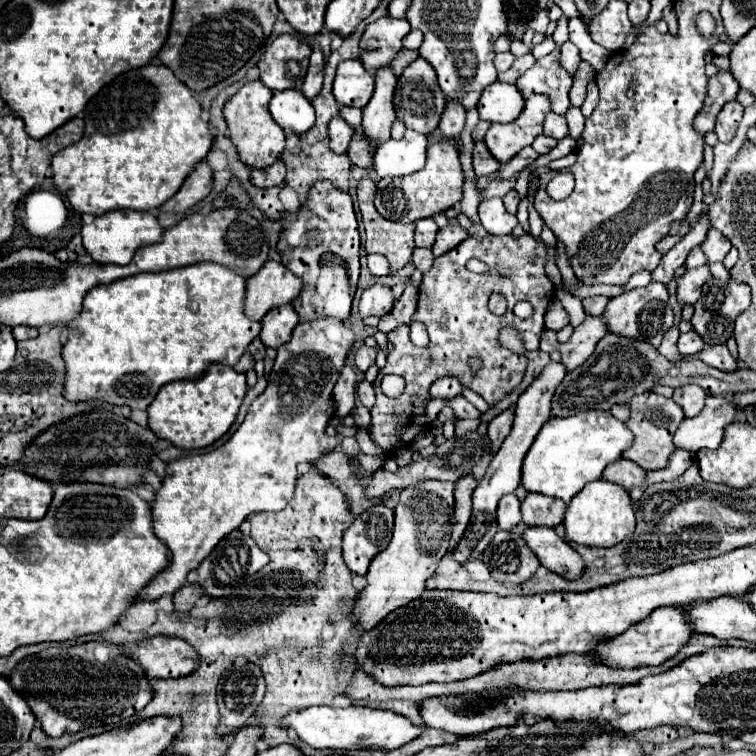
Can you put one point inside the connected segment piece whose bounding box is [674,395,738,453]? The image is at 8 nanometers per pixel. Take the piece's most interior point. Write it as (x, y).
(704, 431)

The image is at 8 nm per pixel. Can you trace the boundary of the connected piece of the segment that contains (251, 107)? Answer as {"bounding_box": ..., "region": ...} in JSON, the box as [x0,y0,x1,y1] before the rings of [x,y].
{"bounding_box":[224,79,284,169],"region":[[[258,79],[258,81],[246,83],[224,105],[224,119],[228,123],[228,137],[230,137],[232,145],[236,147],[240,161],[252,169],[266,169],[266,167],[274,165],[284,149],[284,131],[280,125],[274,123],[274,119],[268,111],[270,97],[272,97],[272,91],[268,87],[264,87],[264,83],[260,83],[260,79]]]}

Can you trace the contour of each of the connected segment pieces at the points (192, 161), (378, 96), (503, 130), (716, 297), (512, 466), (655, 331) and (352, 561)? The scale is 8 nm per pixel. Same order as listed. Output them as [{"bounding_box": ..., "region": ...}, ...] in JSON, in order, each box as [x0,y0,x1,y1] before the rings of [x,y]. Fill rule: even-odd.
[{"bounding_box":[52,65,214,217],"region":[[[144,65],[116,77],[88,101],[82,113],[86,123],[82,139],[52,157],[54,187],[66,195],[76,213],[92,213],[98,217],[112,209],[156,211],[180,189],[194,165],[202,161],[212,147],[214,135],[210,133],[210,125],[200,119],[200,111],[200,103],[188,87],[164,65]]]},{"bounding_box":[362,65,396,145],"region":[[[390,65],[376,71],[376,89],[370,103],[362,109],[362,131],[374,143],[380,145],[390,139],[390,127],[396,121],[392,97],[396,87],[396,73]]]},{"bounding_box":[484,95,550,165],"region":[[[530,95],[526,99],[524,111],[516,121],[506,125],[496,123],[488,129],[484,143],[490,155],[504,165],[524,147],[532,145],[532,141],[542,133],[542,123],[548,111],[550,103],[548,99],[544,99],[544,95]]]},{"bounding_box":[692,277,750,345],"region":[[[712,277],[702,285],[702,297],[694,303],[692,325],[698,331],[698,335],[704,339],[706,345],[726,343],[734,333],[736,317],[742,311],[746,311],[748,305],[750,305],[750,287],[748,287],[748,283],[738,283],[734,279],[722,281],[722,279]]]},{"bounding_box":[452,361,566,565],"region":[[[550,361],[544,371],[540,373],[540,377],[520,395],[518,403],[516,403],[516,413],[514,413],[514,427],[510,431],[510,435],[506,437],[504,445],[500,447],[500,451],[494,455],[494,459],[488,465],[484,479],[478,483],[478,487],[474,489],[474,511],[470,517],[470,523],[460,539],[460,543],[452,549],[452,557],[464,565],[468,561],[474,561],[482,555],[484,547],[488,547],[488,543],[492,541],[494,533],[498,531],[498,523],[496,523],[496,507],[498,501],[506,495],[512,493],[518,485],[520,485],[520,467],[524,460],[524,455],[528,453],[530,445],[534,443],[534,437],[538,435],[540,427],[546,423],[546,419],[550,417],[550,405],[552,405],[552,395],[556,391],[556,387],[562,383],[566,375],[566,369],[562,363]]]},{"bounding_box":[602,283,674,347],"region":[[[650,283],[648,287],[632,289],[628,293],[622,293],[620,297],[612,297],[602,315],[608,333],[636,341],[646,341],[652,347],[658,347],[666,331],[674,325],[674,315],[668,305],[668,291],[662,283]]]},{"bounding_box":[344,505,394,575],"region":[[[374,505],[354,519],[344,533],[344,561],[354,575],[366,575],[370,561],[388,547],[392,539],[394,513]]]}]

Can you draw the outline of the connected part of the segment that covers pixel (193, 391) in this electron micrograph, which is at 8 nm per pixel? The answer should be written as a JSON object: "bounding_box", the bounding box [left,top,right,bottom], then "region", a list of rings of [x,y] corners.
{"bounding_box":[148,365,246,449],"region":[[[210,365],[200,379],[172,381],[164,385],[148,407],[148,425],[160,439],[168,439],[180,449],[208,447],[236,421],[246,391],[244,373],[236,373],[228,365]]]}

